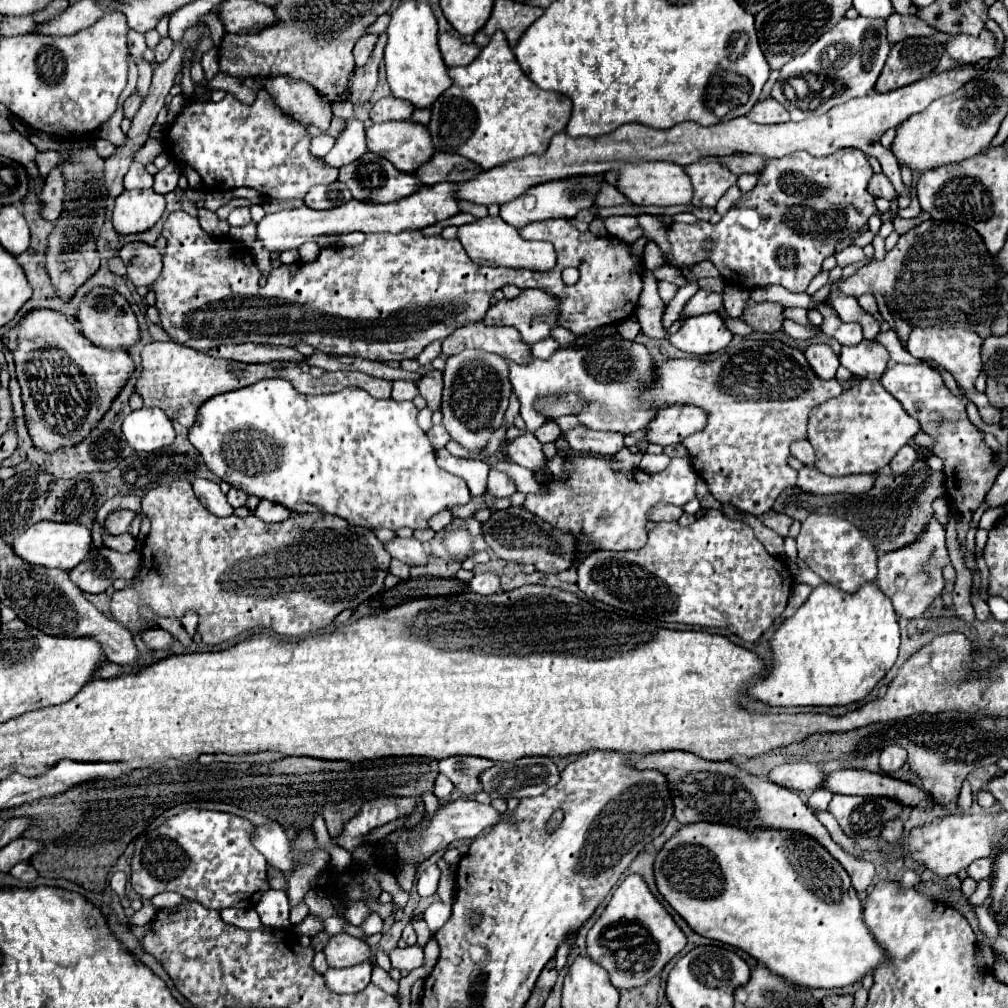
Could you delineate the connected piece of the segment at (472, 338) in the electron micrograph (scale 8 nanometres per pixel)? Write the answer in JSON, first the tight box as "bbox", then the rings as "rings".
{"bbox":[442,321,530,361],"rings":[[[468,321],[456,327],[442,343],[444,355],[456,355],[464,349],[482,349],[512,361],[526,361],[530,353],[530,347],[520,341],[520,333],[516,333],[516,329],[486,325],[484,321]]]}

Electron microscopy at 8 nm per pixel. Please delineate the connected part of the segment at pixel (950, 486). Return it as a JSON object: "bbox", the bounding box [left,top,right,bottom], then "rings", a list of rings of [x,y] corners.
{"bbox":[880,365,998,545],"rings":[[[892,365],[882,375],[880,383],[884,389],[894,395],[902,407],[920,421],[922,431],[934,437],[934,455],[944,459],[944,475],[946,475],[946,491],[954,503],[954,507],[960,511],[958,517],[958,539],[960,545],[964,545],[964,537],[968,531],[968,525],[972,521],[972,513],[978,509],[978,505],[984,501],[986,493],[994,485],[994,479],[998,475],[996,463],[994,463],[994,451],[982,441],[982,431],[974,427],[966,417],[966,405],[958,397],[954,397],[946,387],[934,369],[928,365]]]}

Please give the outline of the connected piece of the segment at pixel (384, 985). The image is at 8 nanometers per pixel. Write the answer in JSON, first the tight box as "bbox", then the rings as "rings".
{"bbox":[372,965,398,995],"rings":[[[374,965],[374,971],[372,971],[372,983],[378,985],[382,991],[390,993],[390,995],[396,995],[396,991],[398,991],[398,983],[396,983],[382,967],[378,967],[378,965]]]}

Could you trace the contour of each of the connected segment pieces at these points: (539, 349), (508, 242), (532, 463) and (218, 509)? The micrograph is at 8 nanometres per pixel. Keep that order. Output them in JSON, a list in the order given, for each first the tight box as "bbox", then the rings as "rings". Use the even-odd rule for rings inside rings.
[{"bbox":[532,339,560,357],"rings":[[[548,339],[548,341],[540,341],[540,345],[534,345],[532,351],[538,355],[538,357],[548,357],[556,347],[560,347],[554,339]]]},{"bbox":[458,217,556,271],"rings":[[[484,217],[476,219],[470,225],[462,225],[458,231],[458,239],[464,245],[468,257],[476,265],[492,265],[492,267],[520,267],[532,271],[550,271],[556,265],[554,245],[548,241],[526,241],[520,237],[518,229],[504,223],[500,217]]]},{"bbox":[506,431,546,471],"rings":[[[526,431],[524,435],[510,441],[506,445],[506,455],[514,463],[518,463],[518,465],[522,465],[522,467],[526,467],[530,471],[534,471],[534,469],[538,469],[538,467],[542,467],[546,463],[544,455],[542,455],[542,443],[530,431]]]},{"bbox":[192,479,234,517],"rings":[[[196,479],[192,483],[194,487],[194,495],[198,497],[198,501],[214,515],[218,517],[228,517],[234,509],[232,505],[226,501],[226,495],[220,491],[218,483],[208,481],[208,479]]]}]

